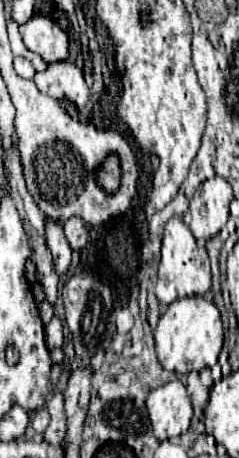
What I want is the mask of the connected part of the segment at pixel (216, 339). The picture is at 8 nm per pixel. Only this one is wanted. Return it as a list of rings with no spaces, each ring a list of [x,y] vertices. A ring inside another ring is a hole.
[[[193,295],[193,297],[177,299],[159,317],[155,329],[155,351],[159,363],[167,371],[191,373],[191,371],[201,371],[203,367],[213,367],[217,363],[221,345],[223,345],[221,313],[211,301],[211,297]]]

